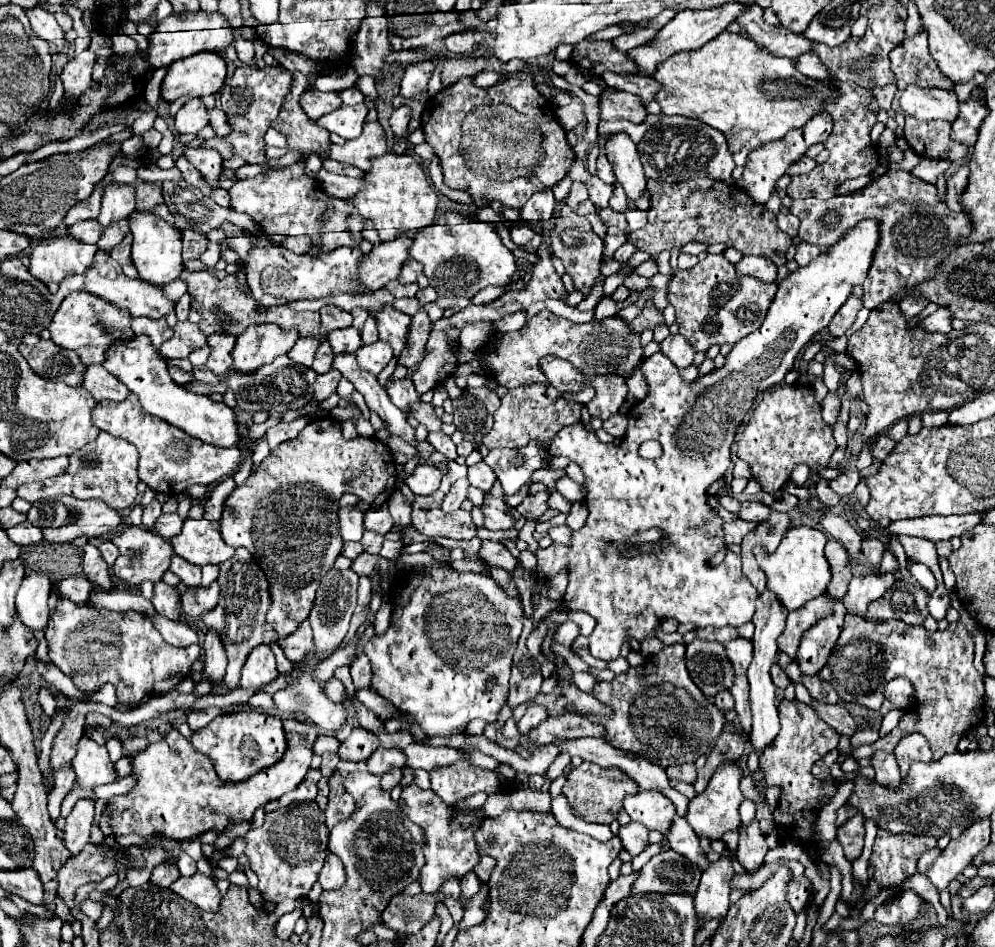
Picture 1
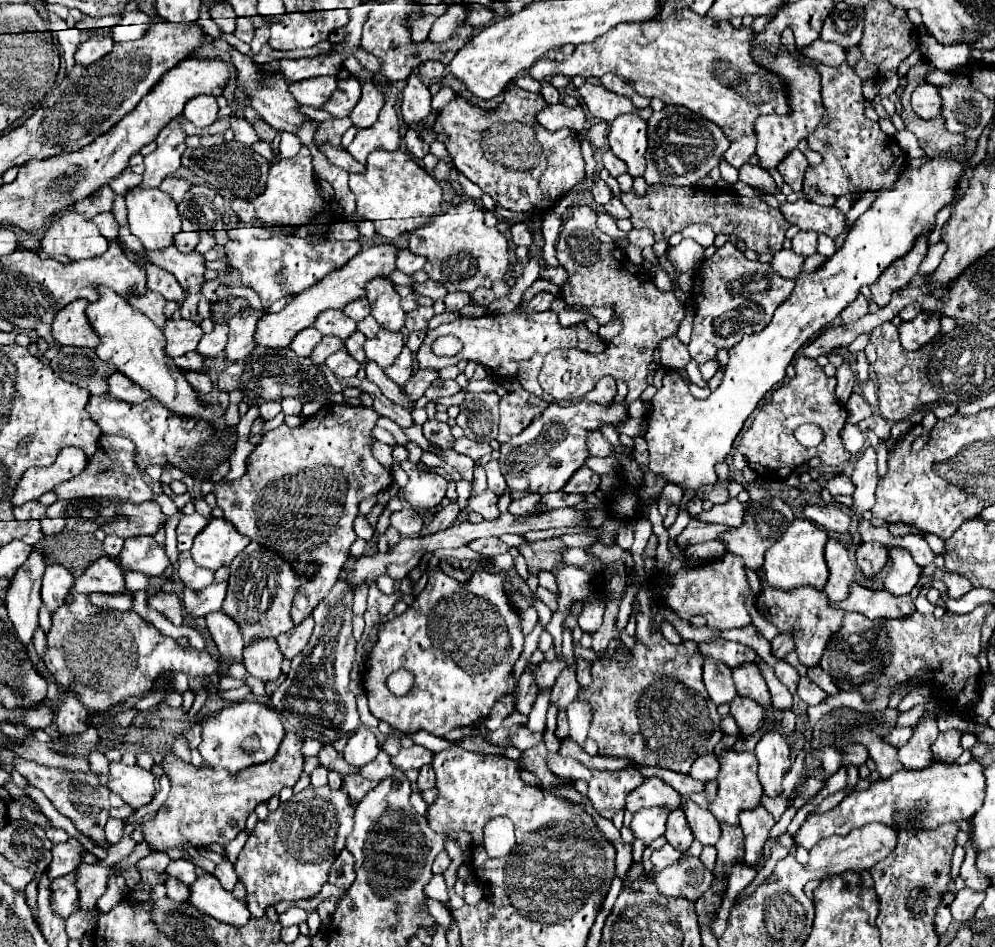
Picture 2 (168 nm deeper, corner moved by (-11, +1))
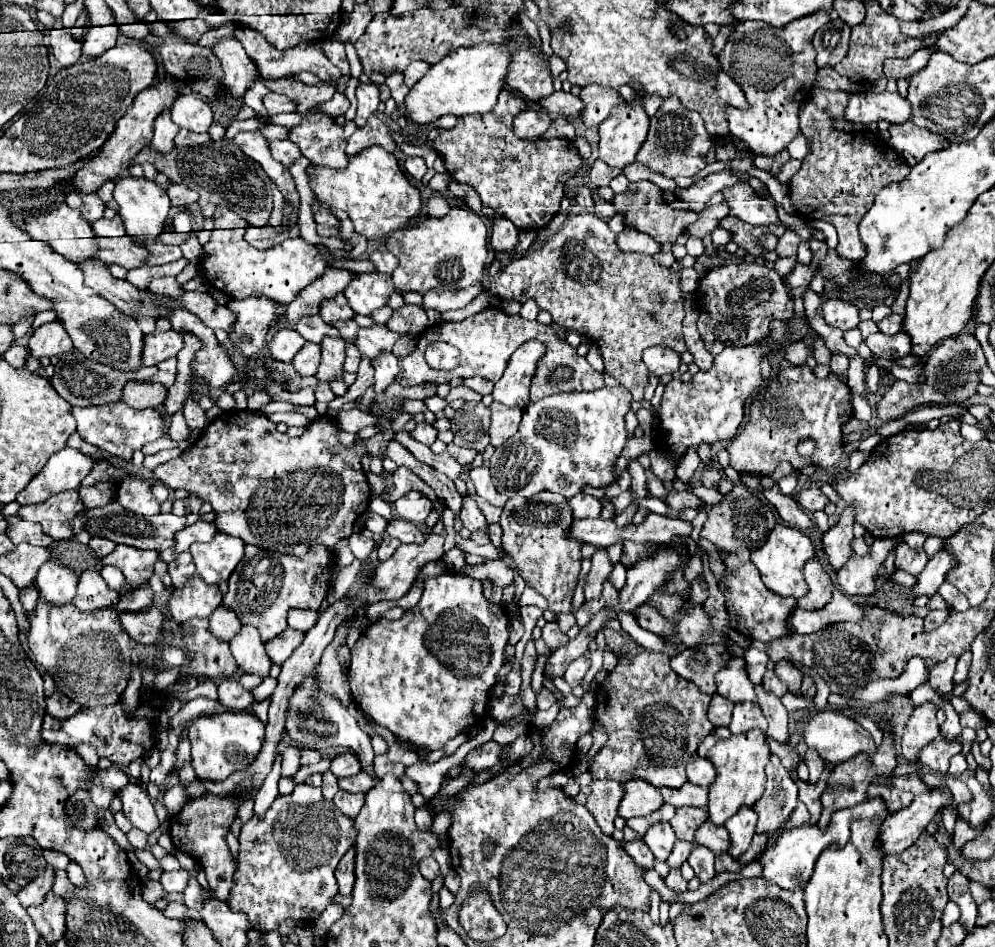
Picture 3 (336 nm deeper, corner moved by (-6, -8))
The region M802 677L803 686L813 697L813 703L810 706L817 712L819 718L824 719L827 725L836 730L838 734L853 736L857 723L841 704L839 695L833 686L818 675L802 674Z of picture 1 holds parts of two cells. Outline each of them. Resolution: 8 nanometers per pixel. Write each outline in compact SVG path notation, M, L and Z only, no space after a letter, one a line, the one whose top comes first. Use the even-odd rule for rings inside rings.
M802 674L802 677L803 686L809 690L808 692L814 700L832 705L841 703L839 695L829 682L818 675Z
M813 699L810 706L817 712L819 718L824 719L827 725L836 730L838 734L851 737L856 732L857 723L841 703L825 704Z

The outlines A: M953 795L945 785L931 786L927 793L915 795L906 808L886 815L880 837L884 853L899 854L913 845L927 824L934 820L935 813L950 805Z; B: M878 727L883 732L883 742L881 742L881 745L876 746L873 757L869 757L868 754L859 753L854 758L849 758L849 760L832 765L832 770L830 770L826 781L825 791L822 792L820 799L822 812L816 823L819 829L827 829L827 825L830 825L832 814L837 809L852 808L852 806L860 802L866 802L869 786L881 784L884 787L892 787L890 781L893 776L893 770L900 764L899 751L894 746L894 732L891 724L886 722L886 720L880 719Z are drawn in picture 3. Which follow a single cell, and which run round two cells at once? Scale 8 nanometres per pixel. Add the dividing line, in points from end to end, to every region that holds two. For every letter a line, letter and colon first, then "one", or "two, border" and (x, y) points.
A: one
B: one

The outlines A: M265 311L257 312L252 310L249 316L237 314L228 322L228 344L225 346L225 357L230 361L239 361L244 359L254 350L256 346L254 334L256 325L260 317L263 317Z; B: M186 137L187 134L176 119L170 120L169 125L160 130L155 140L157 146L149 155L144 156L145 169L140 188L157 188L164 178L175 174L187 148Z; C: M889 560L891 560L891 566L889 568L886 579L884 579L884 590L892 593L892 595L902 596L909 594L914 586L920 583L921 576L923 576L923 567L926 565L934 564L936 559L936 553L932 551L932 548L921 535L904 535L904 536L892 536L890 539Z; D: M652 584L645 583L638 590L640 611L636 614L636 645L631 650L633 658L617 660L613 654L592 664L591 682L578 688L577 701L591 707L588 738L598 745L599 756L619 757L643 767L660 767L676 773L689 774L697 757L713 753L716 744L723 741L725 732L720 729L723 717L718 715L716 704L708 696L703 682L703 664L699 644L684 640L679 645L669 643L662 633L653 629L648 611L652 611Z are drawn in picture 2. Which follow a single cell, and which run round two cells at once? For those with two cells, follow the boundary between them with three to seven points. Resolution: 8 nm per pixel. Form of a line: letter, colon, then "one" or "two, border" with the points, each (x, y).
A: one
B: one
C: two, border (890, 546), (903, 547), (918, 564), (923, 566)
D: one

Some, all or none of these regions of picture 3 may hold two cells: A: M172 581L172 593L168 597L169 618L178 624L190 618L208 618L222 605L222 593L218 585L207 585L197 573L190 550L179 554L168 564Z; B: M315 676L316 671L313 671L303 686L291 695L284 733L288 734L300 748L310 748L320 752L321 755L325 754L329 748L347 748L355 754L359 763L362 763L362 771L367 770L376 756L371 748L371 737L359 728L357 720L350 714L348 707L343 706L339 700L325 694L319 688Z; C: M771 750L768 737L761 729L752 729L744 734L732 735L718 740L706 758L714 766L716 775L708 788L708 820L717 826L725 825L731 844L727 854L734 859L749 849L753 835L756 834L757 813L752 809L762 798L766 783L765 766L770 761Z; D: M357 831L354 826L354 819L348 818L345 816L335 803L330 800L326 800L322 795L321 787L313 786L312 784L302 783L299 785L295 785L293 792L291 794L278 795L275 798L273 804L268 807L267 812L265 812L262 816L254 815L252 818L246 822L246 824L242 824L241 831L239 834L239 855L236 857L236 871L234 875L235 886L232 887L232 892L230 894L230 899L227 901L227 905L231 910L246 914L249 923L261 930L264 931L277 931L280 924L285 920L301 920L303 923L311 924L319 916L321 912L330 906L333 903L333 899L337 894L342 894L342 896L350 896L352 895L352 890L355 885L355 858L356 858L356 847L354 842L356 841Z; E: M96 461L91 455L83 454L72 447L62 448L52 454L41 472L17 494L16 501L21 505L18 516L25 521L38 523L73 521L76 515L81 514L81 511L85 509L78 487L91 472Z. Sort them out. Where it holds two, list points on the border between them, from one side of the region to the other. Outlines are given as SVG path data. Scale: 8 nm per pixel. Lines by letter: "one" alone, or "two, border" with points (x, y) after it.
A: two, border (196, 571), (181, 588), (172, 589)
B: one
C: two, border (751, 807), (743, 805), (724, 822), (725, 824)
D: two, border (353, 844), (340, 858), (334, 871), (338, 893)
E: two, border (77, 489), (59, 491), (45, 501), (24, 504), (21, 507)

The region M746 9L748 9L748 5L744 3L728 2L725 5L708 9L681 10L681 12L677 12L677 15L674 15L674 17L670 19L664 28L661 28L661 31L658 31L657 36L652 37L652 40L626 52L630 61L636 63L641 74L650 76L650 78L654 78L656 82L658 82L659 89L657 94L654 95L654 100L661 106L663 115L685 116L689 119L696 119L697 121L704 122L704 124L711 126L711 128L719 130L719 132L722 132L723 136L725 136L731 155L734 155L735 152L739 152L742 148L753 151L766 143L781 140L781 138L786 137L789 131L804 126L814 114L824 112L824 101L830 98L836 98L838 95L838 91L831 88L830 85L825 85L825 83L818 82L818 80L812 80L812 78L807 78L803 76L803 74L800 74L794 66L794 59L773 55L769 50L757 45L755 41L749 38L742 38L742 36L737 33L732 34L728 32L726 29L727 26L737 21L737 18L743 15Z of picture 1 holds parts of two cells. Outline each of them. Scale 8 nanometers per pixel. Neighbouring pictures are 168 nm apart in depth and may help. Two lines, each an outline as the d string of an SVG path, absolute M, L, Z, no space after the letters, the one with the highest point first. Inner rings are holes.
M728 2L725 5L715 6L708 9L687 9L677 12L672 19L667 23L661 31L658 31L657 36L652 37L652 40L643 43L640 46L632 48L628 54L630 61L634 61L641 74L650 76L657 68L657 63L663 62L668 55L678 51L689 51L697 49L707 42L716 38L722 30L725 30L729 24L737 21L748 5L739 2Z
M727 29L697 49L668 55L663 62L657 63L650 78L658 82L654 100L661 106L663 115L685 116L719 130L725 136L731 155L742 148L753 151L766 143L781 140L789 131L804 126L814 114L824 112L824 101L838 95L830 85L800 74L794 66L794 59L773 55L755 41L732 34Z

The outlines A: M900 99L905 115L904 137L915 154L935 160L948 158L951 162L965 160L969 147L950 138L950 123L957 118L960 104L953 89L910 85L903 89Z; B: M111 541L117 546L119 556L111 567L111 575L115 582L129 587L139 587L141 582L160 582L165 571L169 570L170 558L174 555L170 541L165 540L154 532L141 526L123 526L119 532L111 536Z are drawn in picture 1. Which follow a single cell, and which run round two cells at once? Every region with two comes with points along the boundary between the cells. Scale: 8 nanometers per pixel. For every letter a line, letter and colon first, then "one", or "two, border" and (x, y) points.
A: two, border (905, 115), (908, 114), (919, 120), (941, 119), (949, 123)
B: one

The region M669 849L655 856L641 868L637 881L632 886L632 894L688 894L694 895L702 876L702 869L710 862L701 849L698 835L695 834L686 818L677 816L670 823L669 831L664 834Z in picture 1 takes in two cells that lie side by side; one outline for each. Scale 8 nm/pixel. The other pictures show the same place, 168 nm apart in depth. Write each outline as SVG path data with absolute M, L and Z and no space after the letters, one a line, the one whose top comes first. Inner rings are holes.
M675 815L670 823L669 831L664 836L667 838L669 849L678 852L681 857L687 858L691 863L696 863L696 866L701 869L710 864L701 849L698 835L695 834L689 822L686 822L686 818Z
M671 849L655 856L641 868L632 894L688 894L694 895L702 876L702 869Z

